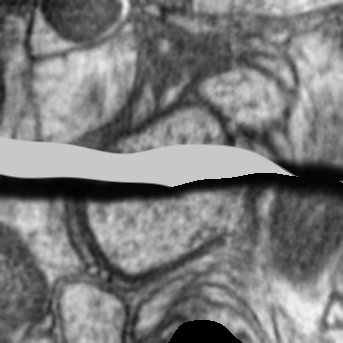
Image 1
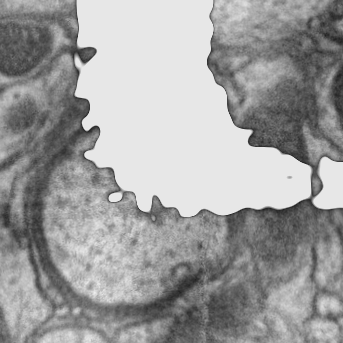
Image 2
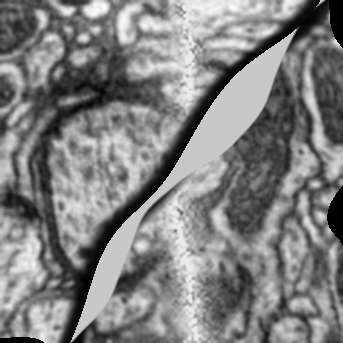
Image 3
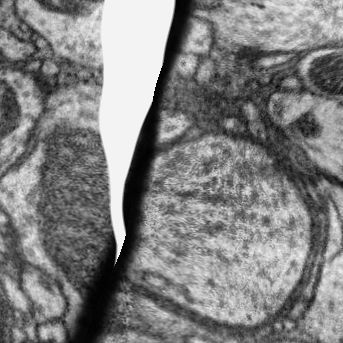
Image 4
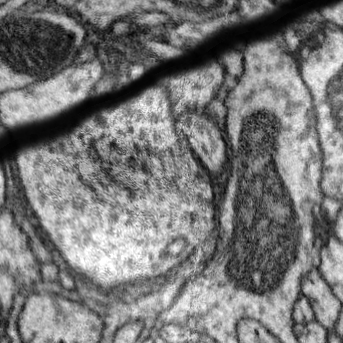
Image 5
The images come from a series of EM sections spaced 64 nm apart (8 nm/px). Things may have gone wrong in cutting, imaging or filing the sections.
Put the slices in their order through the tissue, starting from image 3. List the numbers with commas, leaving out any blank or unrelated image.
3, 2, 4, 1, 5

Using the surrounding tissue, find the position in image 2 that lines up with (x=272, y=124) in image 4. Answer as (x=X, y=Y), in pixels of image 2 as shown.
(x=70, y=109)

